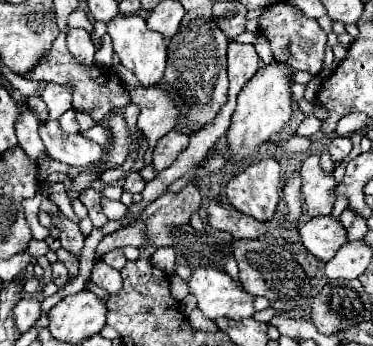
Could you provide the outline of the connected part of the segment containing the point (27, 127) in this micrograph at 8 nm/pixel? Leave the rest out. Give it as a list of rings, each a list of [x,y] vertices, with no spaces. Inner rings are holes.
[[[18,101],[18,107],[20,107],[20,111],[22,111],[22,115],[20,115],[20,119],[18,119],[18,131],[16,131],[18,143],[20,143],[20,147],[24,149],[24,153],[26,153],[34,163],[38,163],[38,161],[46,155],[44,143],[42,143],[42,139],[40,139],[40,135],[38,135],[38,125],[40,125],[40,121],[36,119],[36,115],[34,115],[22,101]]]

